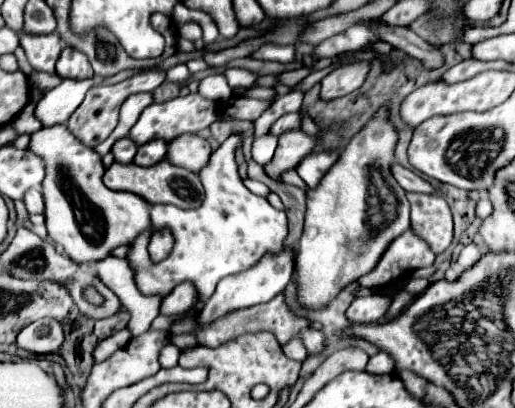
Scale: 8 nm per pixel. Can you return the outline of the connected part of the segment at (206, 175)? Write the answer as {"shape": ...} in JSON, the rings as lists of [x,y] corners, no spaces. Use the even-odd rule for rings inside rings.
{"shape":[[[241,133],[227,137],[217,151],[213,151],[209,165],[199,171],[205,187],[205,199],[197,209],[179,209],[175,205],[153,205],[151,207],[151,229],[143,231],[133,243],[127,259],[135,269],[137,287],[141,293],[165,297],[175,285],[191,281],[197,285],[199,299],[205,301],[213,295],[217,283],[227,277],[241,273],[255,265],[263,253],[277,253],[283,247],[287,235],[285,211],[277,211],[267,203],[265,197],[253,195],[241,181],[235,163],[235,149],[241,147]],[[169,229],[175,237],[173,251],[167,259],[155,263],[149,257],[147,245],[153,231]]]}

